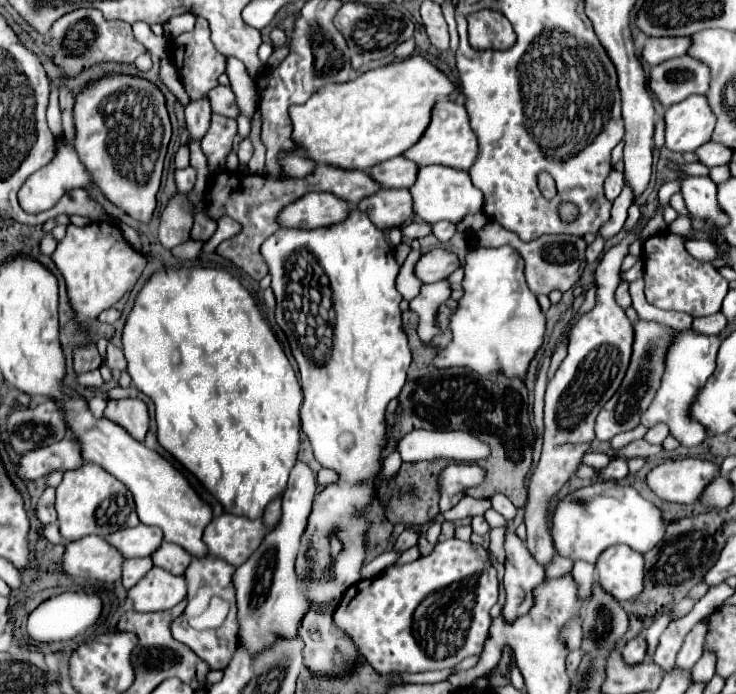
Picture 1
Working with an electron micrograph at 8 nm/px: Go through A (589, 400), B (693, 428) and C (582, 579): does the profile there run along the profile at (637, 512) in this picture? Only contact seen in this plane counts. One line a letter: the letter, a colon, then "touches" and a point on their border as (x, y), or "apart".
A: touches (549, 530)
B: apart
C: touches (585, 560)

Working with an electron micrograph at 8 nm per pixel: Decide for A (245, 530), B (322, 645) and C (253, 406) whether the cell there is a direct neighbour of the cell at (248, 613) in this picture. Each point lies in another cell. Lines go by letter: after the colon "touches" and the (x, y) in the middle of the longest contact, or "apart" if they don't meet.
A: touches (254, 550)
B: touches (301, 622)
C: touches (288, 476)

